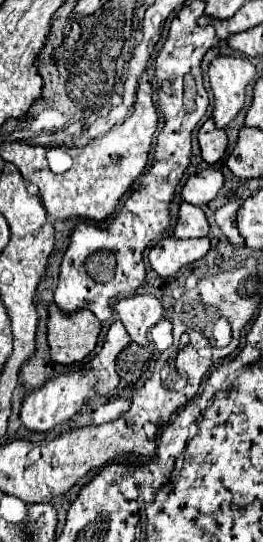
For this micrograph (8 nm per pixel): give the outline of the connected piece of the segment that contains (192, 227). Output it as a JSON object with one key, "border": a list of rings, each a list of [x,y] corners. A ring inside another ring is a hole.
{"border":[[[181,203],[177,223],[173,227],[173,235],[181,239],[187,239],[187,237],[193,239],[193,237],[205,237],[207,231],[209,231],[209,223],[201,207],[191,203]]]}

